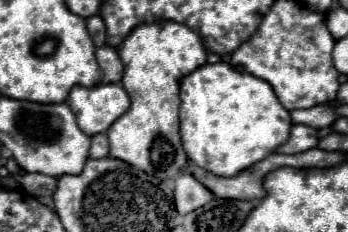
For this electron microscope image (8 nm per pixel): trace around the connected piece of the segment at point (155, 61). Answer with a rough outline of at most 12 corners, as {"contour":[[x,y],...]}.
{"contour":[[142,24],[118,48],[130,110],[110,156],[158,180],[188,166],[180,80],[206,64],[198,34]]}

